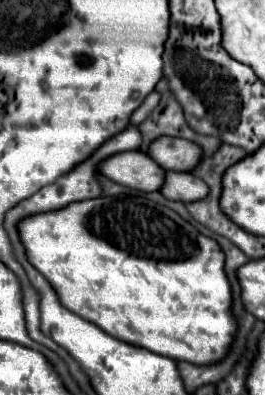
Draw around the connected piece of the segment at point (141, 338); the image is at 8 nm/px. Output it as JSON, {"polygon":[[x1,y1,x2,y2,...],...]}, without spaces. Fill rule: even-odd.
{"polygon":[[99,196,99,198,89,198,85,202,73,202,69,206,65,206,65,210,49,210,49,214,33,214,33,218,25,218,25,222,21,222,21,226,17,226,19,234,21,234,21,242,25,242,25,250,29,254,29,262,33,262,33,266,37,266,37,270,41,274,45,274,45,278,49,278,49,282,53,282,53,290,57,290,57,298,61,298,61,304,67,310,73,310,73,314,81,314,81,318,93,322,95,326,99,326,101,330,105,330,107,334,111,334,117,340,147,348,155,354,173,358,173,360,187,360,191,364,211,364,221,360,227,354,227,348,237,332,237,324,231,316,231,288,223,270,225,264,225,254,219,248,219,244,213,238,203,236,201,232,197,232,187,220,183,220,179,214,175,214,171,208,165,208,161,204,155,204,157,208,153,208,153,202,143,198,143,196],[135,206,137,206,137,244,135,244]]}

